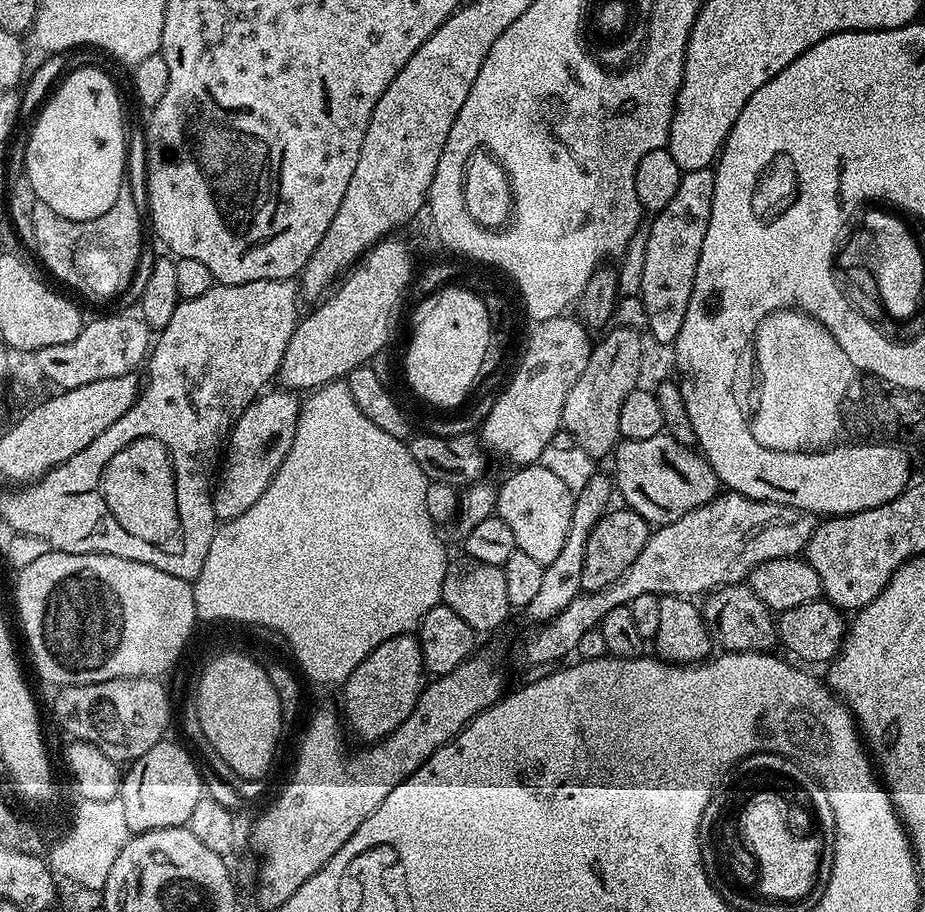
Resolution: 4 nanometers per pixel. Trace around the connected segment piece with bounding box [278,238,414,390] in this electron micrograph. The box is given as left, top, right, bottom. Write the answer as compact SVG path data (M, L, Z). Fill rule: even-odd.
M400 238L380 240L362 259L315 305L308 317L297 323L294 334L290 334L290 346L282 354L278 373L278 384L284 390L315 390L324 384L343 381L356 368L363 368L383 350L392 336L392 324L400 320L400 307L404 295L414 284L412 272L412 252L408 244Z

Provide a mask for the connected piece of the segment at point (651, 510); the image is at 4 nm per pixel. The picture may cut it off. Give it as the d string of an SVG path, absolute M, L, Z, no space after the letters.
M661 434L641 440L621 439L614 449L616 476L614 488L625 505L647 520L649 525L669 524L682 514L708 504L718 494L714 470L699 451L680 444L674 437Z

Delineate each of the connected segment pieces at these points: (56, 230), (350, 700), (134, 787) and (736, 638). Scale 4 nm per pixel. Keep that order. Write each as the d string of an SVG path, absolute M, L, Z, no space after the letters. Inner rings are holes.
M20 142L13 146L8 156L6 207L11 226L27 247L33 253L36 251L45 270L92 300L108 300L118 295L142 263L142 256L136 253L136 220L112 228L112 212L108 210L98 218L67 220L54 214L46 202L34 200L28 176L24 173L24 144Z
M412 634L386 638L386 642L375 648L342 685L342 720L347 731L364 740L360 742L384 740L394 730L398 730L406 718L410 718L418 698L424 693L425 683L426 673L419 639Z
M171 738L158 741L146 754L127 765L120 782L119 800L123 805L126 826L132 834L185 827L194 805L205 795L206 788L200 781L200 772L192 756Z
M747 583L728 584L707 593L702 600L702 611L709 634L725 652L772 652L777 647L778 633L773 613Z

